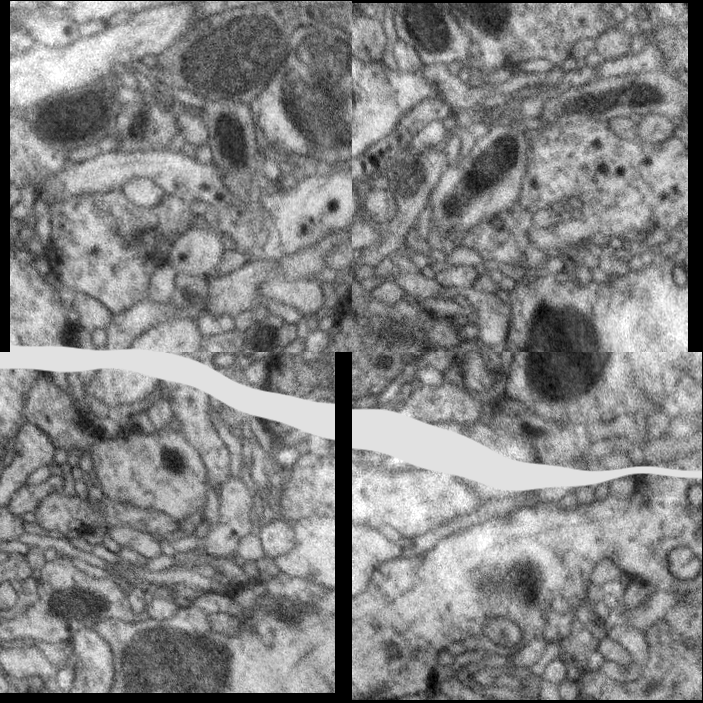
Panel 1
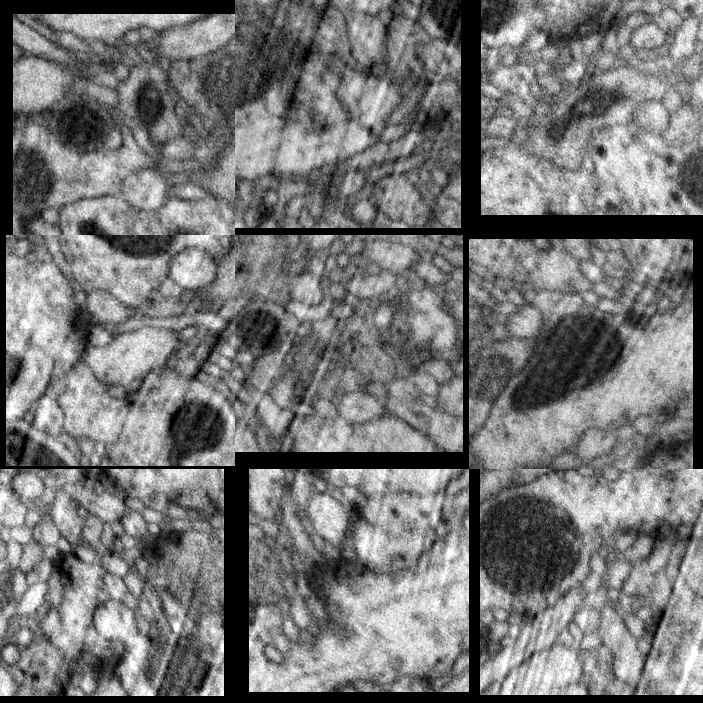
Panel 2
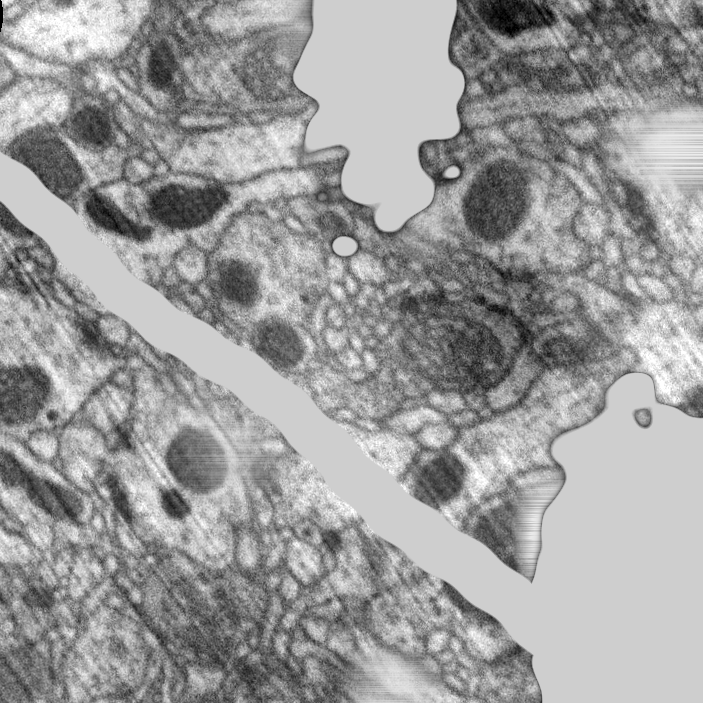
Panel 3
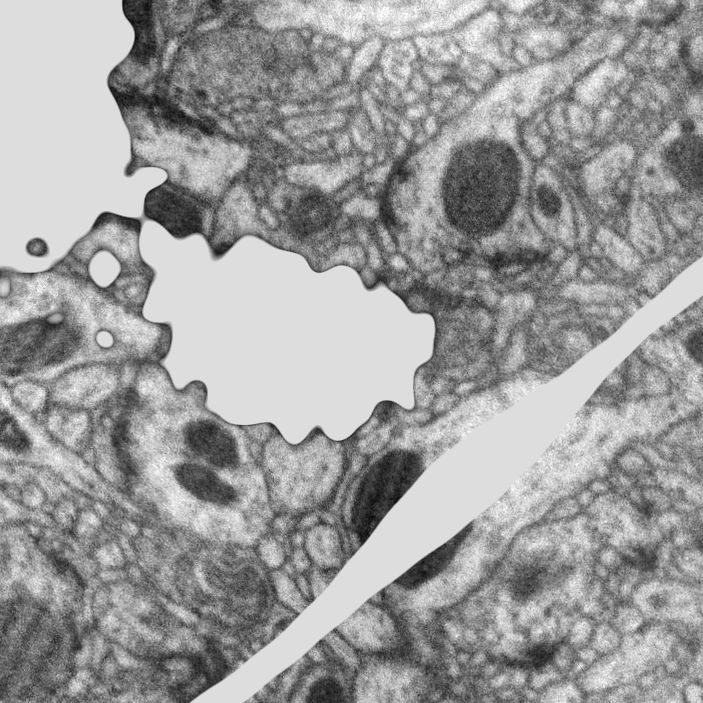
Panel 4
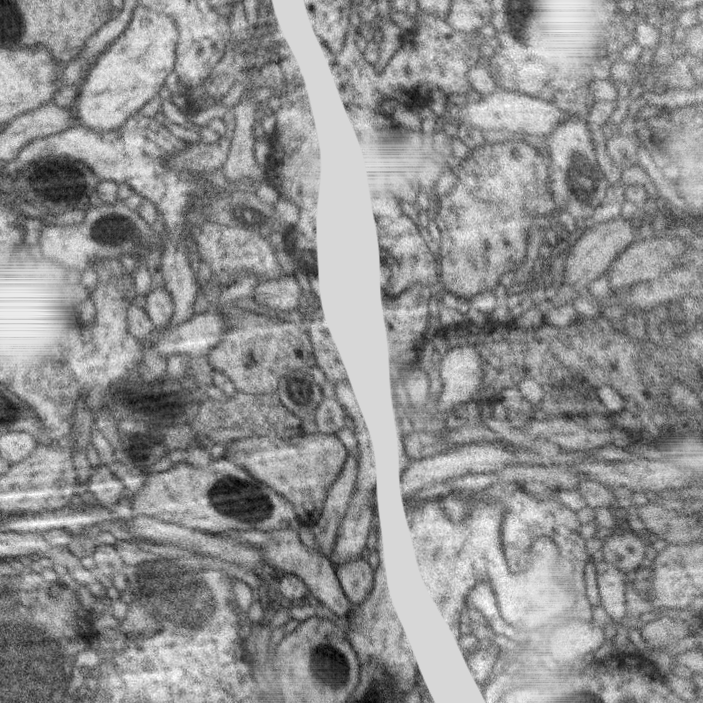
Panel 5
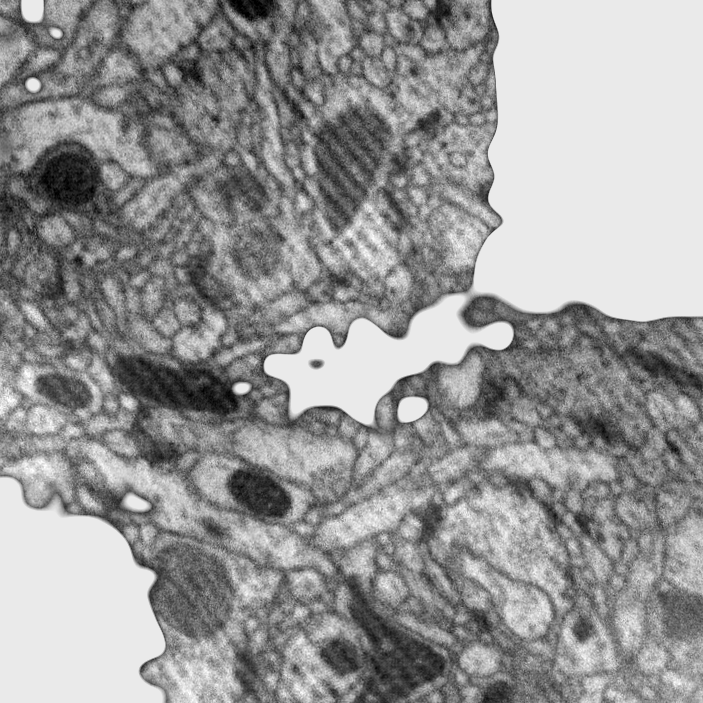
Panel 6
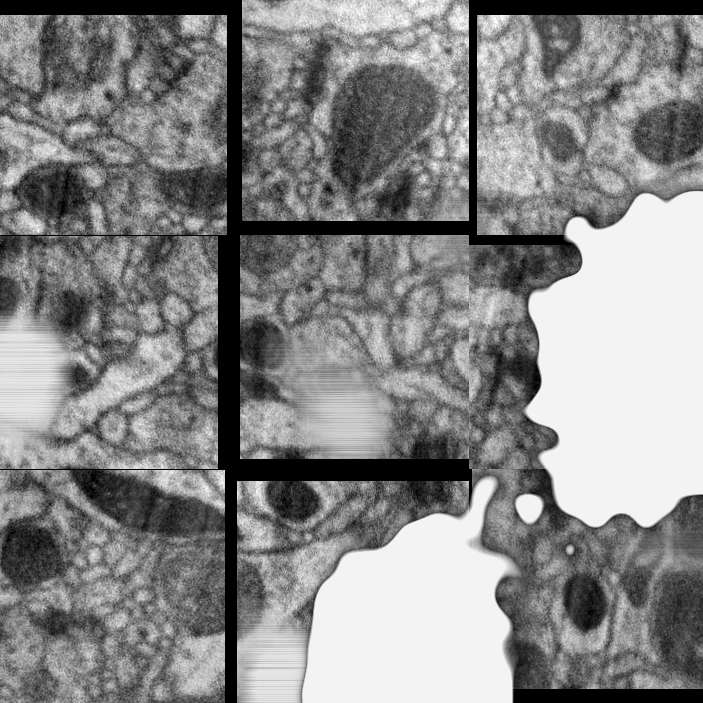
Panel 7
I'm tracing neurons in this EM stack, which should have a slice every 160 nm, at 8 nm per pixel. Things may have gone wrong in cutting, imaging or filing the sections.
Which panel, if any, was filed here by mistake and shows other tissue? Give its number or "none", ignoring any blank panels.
none

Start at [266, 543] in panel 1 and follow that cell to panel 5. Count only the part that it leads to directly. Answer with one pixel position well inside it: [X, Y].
[355, 578]

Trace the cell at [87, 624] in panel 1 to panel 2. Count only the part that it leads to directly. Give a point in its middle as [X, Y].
[70, 628]

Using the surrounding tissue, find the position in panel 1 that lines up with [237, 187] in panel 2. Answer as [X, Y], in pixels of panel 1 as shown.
[256, 179]

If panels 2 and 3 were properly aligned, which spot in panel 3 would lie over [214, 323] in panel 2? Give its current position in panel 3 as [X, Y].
[218, 311]

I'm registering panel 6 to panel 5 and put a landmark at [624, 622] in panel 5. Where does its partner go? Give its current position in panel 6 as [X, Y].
[624, 640]

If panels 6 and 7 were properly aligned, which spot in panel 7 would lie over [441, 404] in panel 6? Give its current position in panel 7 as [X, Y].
[439, 382]

